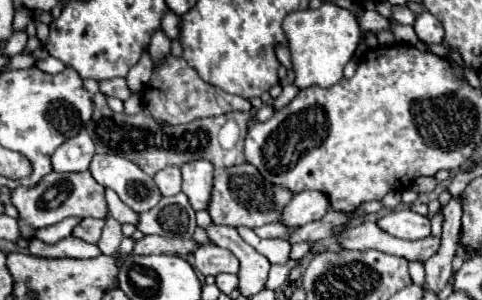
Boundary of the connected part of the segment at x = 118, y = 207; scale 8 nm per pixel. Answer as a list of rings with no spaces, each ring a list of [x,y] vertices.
[[[106,190],[106,200],[108,200],[110,216],[114,216],[120,224],[138,226],[138,214],[134,210],[126,208],[126,204],[122,204],[122,200],[118,200],[118,194],[114,190]]]

